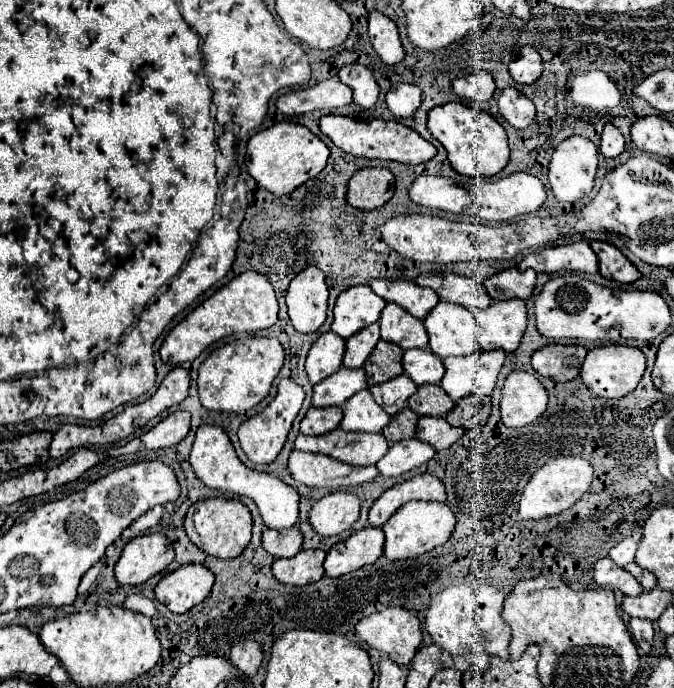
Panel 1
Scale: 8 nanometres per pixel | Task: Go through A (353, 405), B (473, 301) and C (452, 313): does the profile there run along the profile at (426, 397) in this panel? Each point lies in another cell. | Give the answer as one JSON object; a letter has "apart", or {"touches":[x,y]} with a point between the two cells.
{"A":"apart","B":"apart","C":"apart"}

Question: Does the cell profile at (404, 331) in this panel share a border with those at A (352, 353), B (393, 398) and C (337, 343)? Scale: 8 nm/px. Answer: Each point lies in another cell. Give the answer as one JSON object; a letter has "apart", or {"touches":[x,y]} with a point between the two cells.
{"A":{"touches":[378,330]},"B":"apart","C":"apart"}

